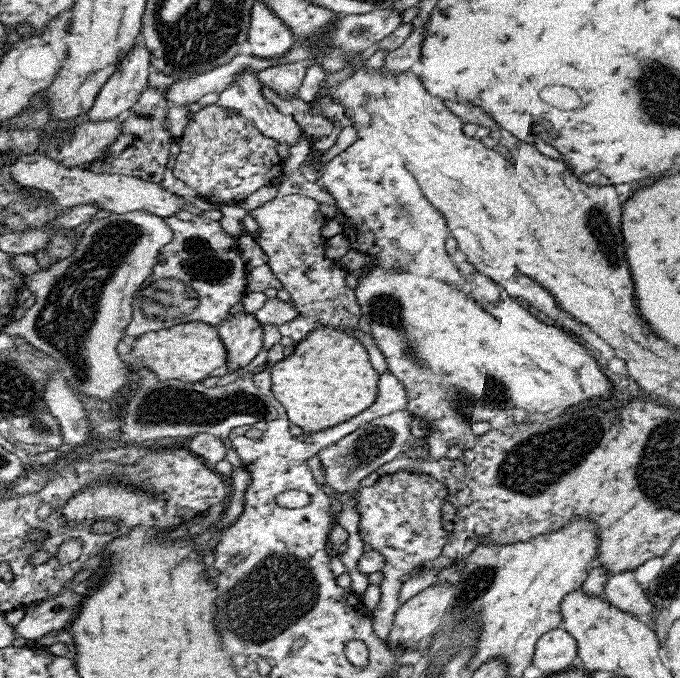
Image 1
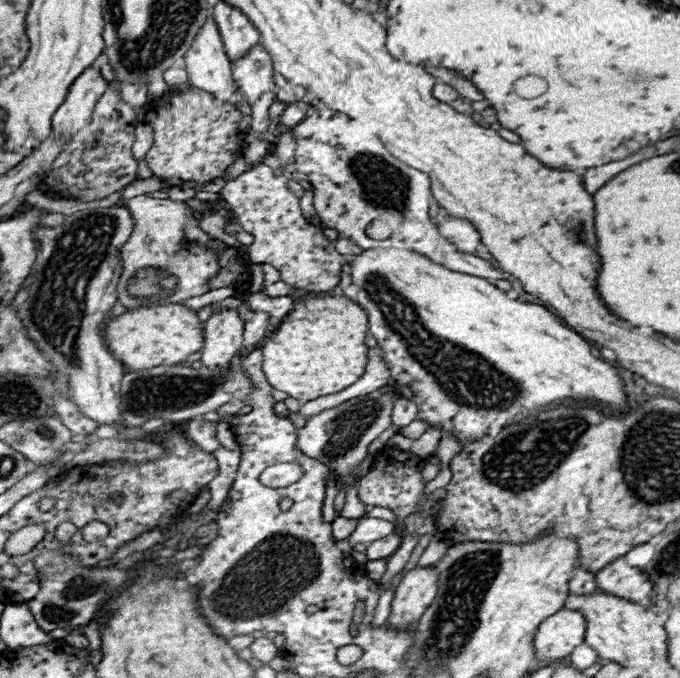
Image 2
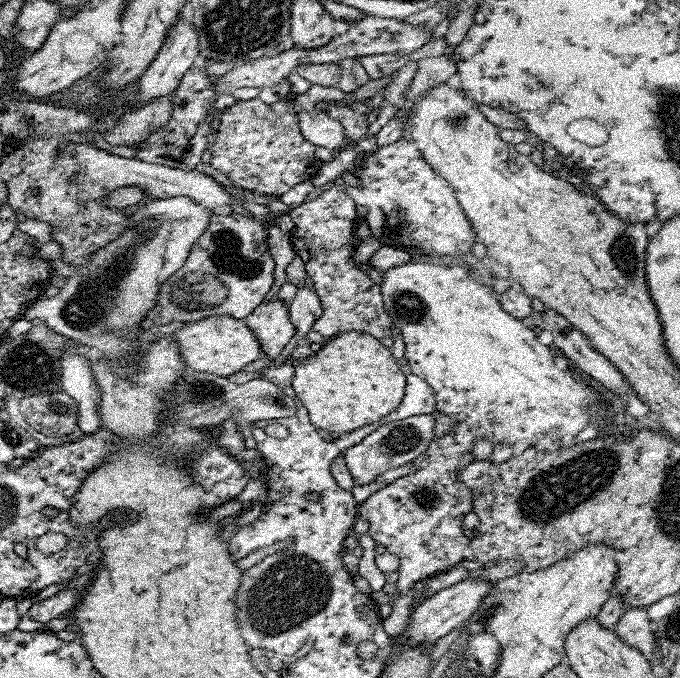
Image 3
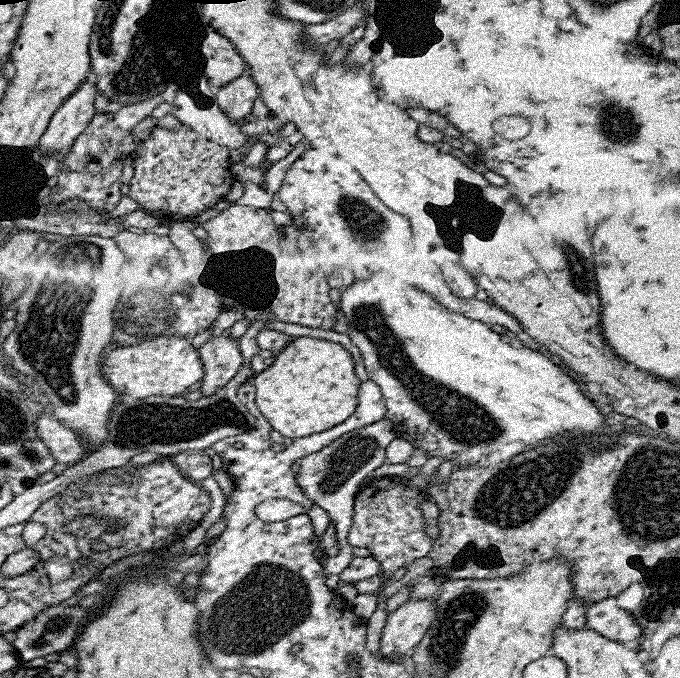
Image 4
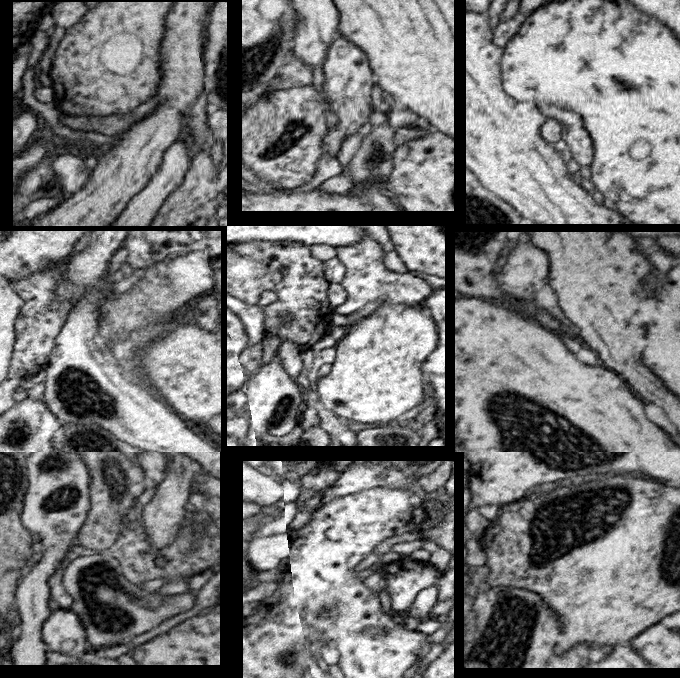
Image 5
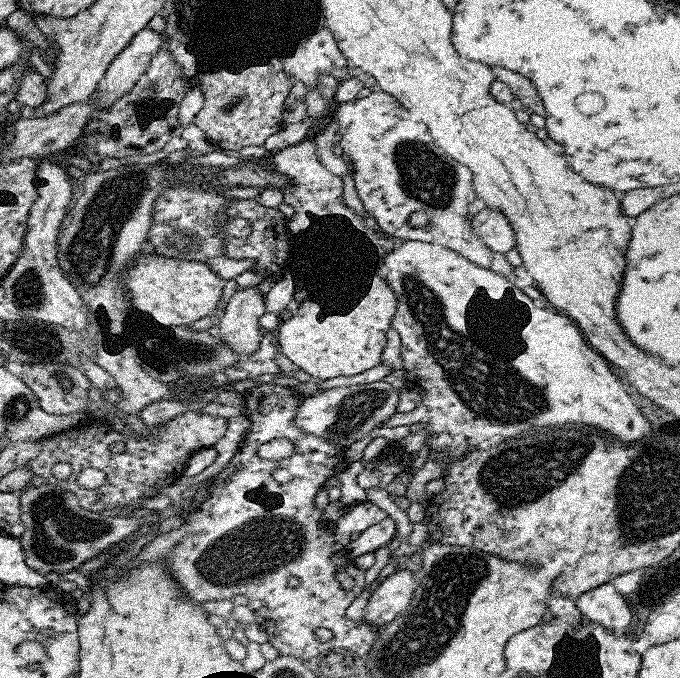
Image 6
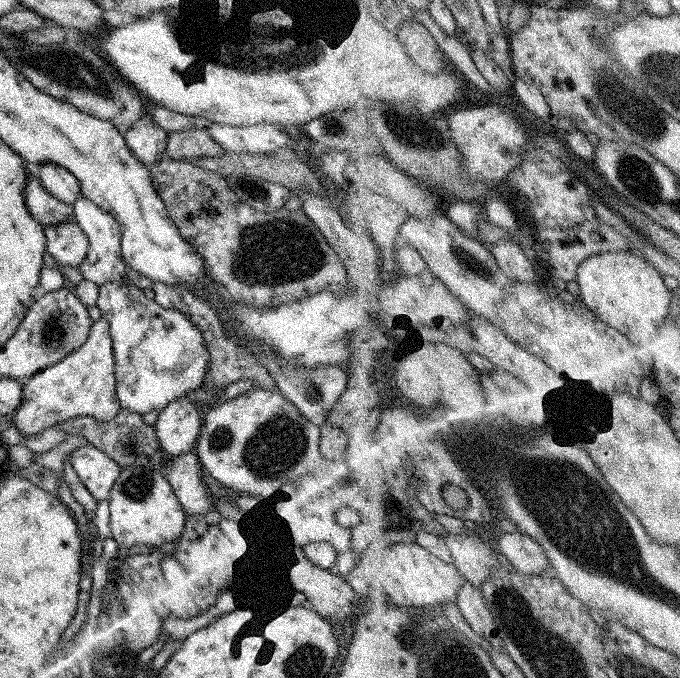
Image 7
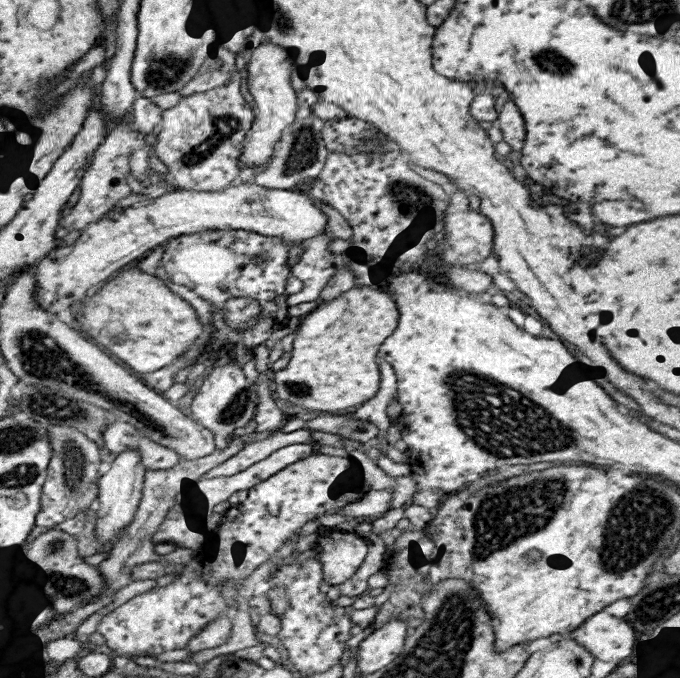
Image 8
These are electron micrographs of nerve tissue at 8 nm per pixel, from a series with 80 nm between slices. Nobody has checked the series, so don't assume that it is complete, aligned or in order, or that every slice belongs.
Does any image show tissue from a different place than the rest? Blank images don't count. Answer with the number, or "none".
7

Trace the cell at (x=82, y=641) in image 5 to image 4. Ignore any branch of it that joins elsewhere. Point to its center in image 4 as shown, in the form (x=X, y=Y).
(x=0, y=656)

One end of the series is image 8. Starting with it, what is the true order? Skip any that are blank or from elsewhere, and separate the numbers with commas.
8, 5, 6, 2, 4, 1, 3

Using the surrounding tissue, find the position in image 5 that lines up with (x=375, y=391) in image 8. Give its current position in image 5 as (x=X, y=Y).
(x=417, y=405)

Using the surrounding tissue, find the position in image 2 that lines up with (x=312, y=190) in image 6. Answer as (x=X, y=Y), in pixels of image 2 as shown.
(x=271, y=215)

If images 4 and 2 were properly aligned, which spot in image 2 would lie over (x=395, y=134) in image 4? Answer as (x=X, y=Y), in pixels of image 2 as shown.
(x=411, y=94)

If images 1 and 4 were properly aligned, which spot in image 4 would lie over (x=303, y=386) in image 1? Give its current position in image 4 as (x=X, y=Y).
(x=286, y=396)

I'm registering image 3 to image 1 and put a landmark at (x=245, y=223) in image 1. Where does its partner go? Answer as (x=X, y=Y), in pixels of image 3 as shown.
(x=278, y=218)

